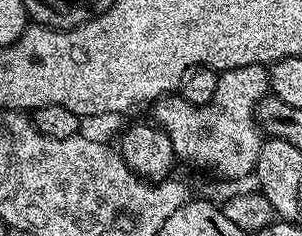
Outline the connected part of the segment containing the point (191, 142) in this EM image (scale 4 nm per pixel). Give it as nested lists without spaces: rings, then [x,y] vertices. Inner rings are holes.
[[[261,64],[237,66],[219,73],[217,94],[208,104],[190,104],[178,94],[161,96],[154,101],[154,123],[169,134],[173,150],[180,161],[208,168],[227,180],[243,180],[250,177],[257,166],[257,154],[261,154],[264,137],[261,135],[257,109],[268,95],[271,83],[267,68]]]

